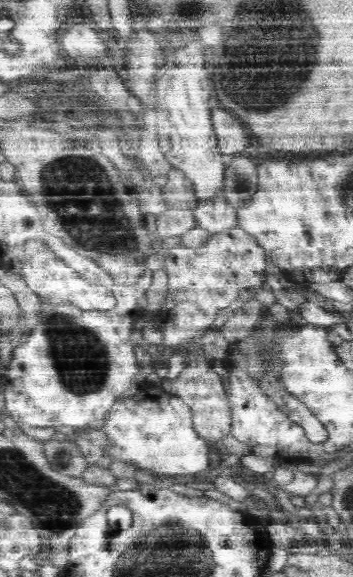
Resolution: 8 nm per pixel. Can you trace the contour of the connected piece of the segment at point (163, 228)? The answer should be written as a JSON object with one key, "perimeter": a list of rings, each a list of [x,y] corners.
{"perimeter":[[[172,205],[162,214],[158,214],[157,234],[159,238],[183,236],[198,225],[194,209]]]}

